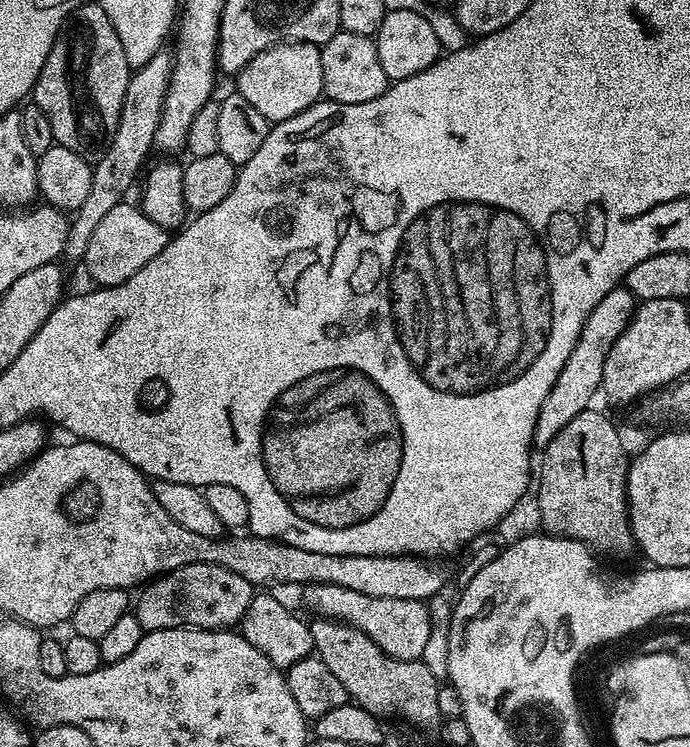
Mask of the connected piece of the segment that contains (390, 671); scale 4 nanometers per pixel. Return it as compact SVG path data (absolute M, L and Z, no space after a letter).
M316 618L311 621L310 627L315 655L319 656L322 662L326 662L328 669L337 676L338 682L342 682L342 686L346 686L346 694L351 703L362 706L381 718L392 714L401 716L406 723L413 724L416 728L439 729L442 723L438 710L438 690L441 681L434 674L430 674L430 669L422 661L400 661L398 658L386 654L386 650L382 650L382 646L374 646L374 642L370 642L370 638L362 630L349 624L342 624L338 620Z

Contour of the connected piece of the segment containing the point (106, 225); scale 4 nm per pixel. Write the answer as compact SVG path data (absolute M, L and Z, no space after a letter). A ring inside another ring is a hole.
M125 202L114 206L114 210L110 210L110 214L102 218L102 222L98 222L98 227L90 237L90 246L86 246L84 251L82 264L83 267L88 267L88 272L97 280L97 285L109 288L138 274L138 270L142 270L142 266L150 262L150 258L162 254L169 239L169 229L150 222L150 218L146 218L146 214L135 203Z

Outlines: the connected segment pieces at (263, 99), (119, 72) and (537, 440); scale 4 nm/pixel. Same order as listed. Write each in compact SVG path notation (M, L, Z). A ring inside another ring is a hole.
M275 44L270 50L262 50L262 54L252 59L235 80L235 91L242 98L246 98L246 102L250 102L250 106L254 106L254 110L258 110L258 114L262 114L262 118L266 118L269 125L281 124L286 118L294 118L294 114L302 114L302 110L306 110L324 96L320 48L315 44Z
M99 2L81 3L60 28L46 66L42 66L42 74L38 74L38 82L32 87L31 99L50 118L56 143L74 150L94 166L114 142L129 75L126 50L122 50L106 10Z
M621 286L610 290L610 294L606 294L606 298L602 298L602 302L594 306L594 310L590 310L582 326L582 334L574 350L570 350L570 358L566 358L562 374L558 374L558 382L554 382L550 394L546 394L546 402L542 402L542 410L538 410L538 422L534 430L534 444L537 449L542 450L550 442L554 442L554 438L558 438L558 433L571 420L593 407L592 399L598 396L602 388L602 370L606 366L606 354L610 354L614 342L618 342L622 330L626 330L637 307L636 295L627 286Z

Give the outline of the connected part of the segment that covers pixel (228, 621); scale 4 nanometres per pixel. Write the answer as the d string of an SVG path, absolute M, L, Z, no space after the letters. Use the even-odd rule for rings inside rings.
M187 564L156 577L141 592L134 600L134 615L145 632L171 628L232 630L246 614L254 586L242 574L234 574L234 570L220 564Z

